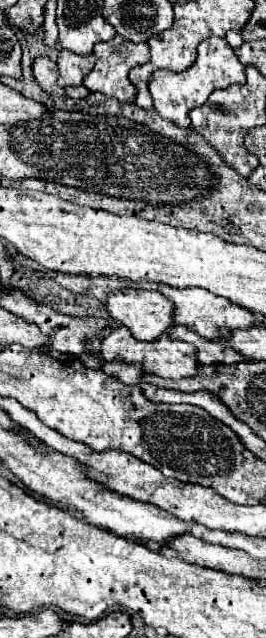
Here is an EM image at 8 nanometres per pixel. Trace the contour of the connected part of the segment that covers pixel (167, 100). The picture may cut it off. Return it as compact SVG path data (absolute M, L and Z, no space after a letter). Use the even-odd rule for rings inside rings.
M209 37L209 39L199 43L197 61L189 69L185 69L181 73L173 73L173 71L167 71L167 69L155 71L153 77L149 79L149 91L151 91L151 97L153 97L155 111L163 119L171 119L179 127L187 129L191 125L189 111L193 107L203 105L205 99L211 95L211 91L225 89L225 87L229 87L233 83L245 83L243 63L237 59L235 51L231 49L231 45L225 39Z

